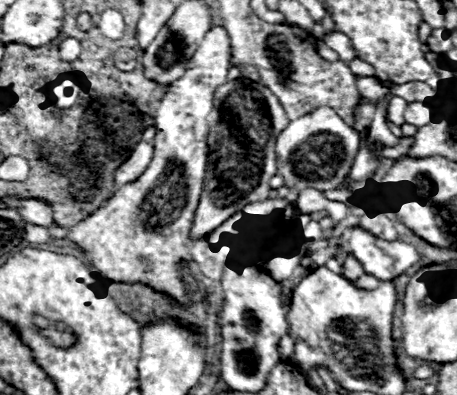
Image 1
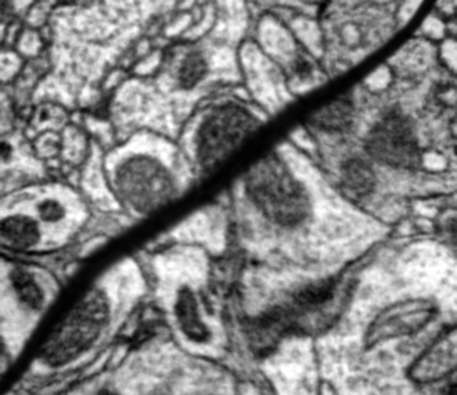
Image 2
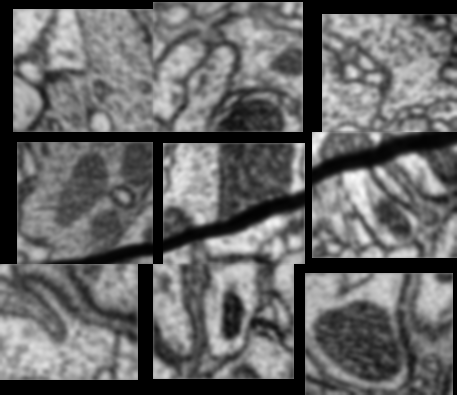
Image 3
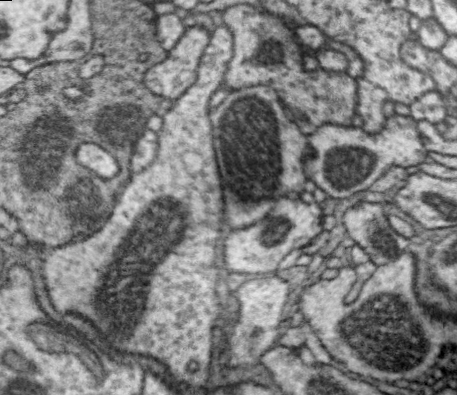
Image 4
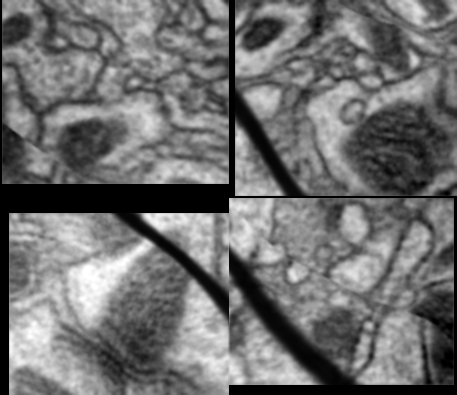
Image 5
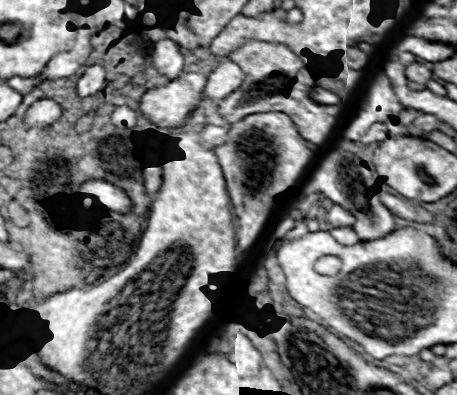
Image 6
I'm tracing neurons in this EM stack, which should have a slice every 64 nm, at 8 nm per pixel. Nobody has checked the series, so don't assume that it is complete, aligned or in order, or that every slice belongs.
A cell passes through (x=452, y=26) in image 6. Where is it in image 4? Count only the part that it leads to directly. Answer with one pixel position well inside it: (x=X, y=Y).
(x=433, y=63)

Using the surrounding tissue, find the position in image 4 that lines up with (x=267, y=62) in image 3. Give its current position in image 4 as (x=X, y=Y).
(x=254, y=50)

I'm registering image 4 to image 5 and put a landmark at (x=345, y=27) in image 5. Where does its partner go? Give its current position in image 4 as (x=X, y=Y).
(x=346, y=222)

